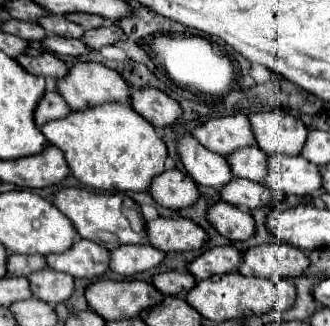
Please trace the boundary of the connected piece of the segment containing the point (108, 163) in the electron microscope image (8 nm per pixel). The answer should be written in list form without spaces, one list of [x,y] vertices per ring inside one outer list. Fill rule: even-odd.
[[[106,103],[88,111],[74,111],[64,119],[42,125],[42,133],[64,151],[72,175],[98,191],[148,191],[152,179],[166,169],[168,149],[164,141],[128,103]]]

